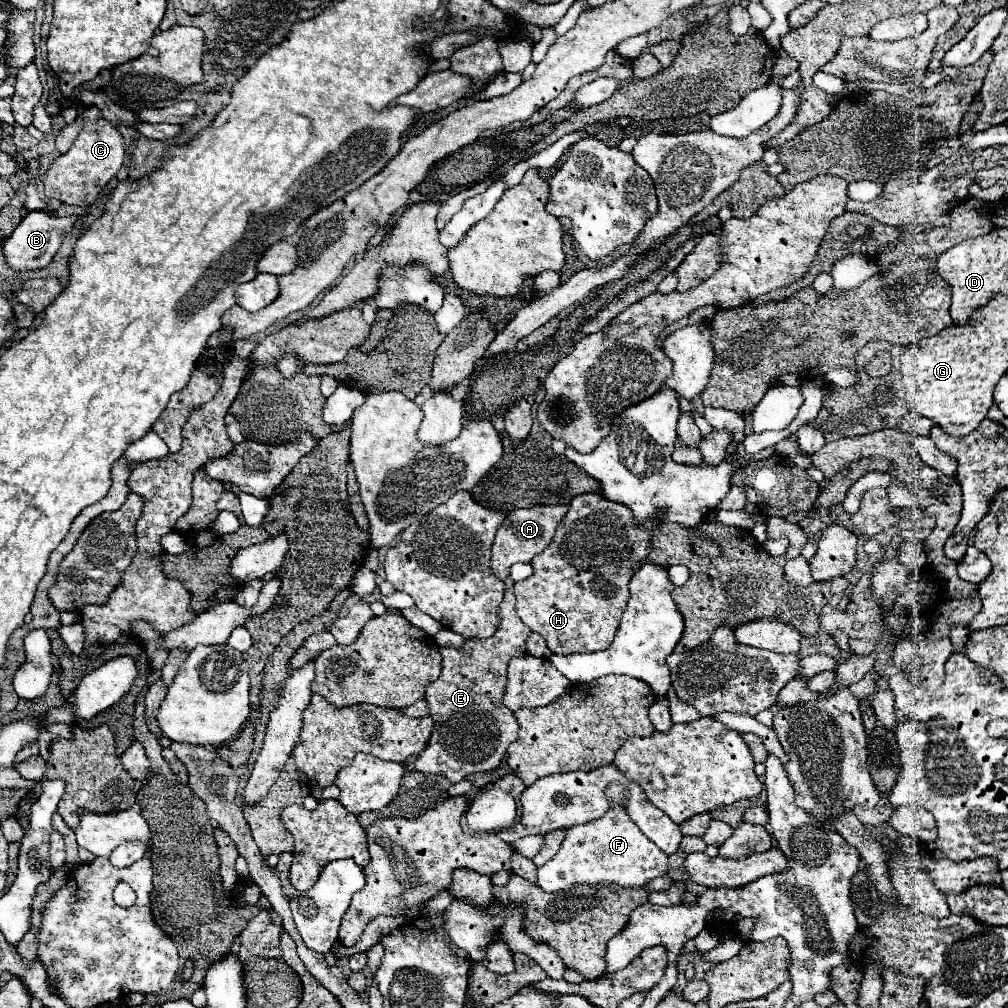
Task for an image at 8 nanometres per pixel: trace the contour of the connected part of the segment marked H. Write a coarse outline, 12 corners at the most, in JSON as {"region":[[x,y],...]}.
{"region":[[578,495],[518,617],[552,653],[606,649],[662,511]]}

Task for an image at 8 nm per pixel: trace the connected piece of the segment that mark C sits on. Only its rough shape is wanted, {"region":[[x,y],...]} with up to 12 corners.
{"region":[[96,107],[44,175],[44,195],[92,205],[124,161]]}

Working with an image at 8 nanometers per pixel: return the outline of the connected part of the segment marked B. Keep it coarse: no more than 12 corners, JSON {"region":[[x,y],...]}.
{"region":[[26,213],[2,243],[12,271],[46,267],[76,215]]}

